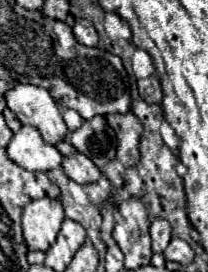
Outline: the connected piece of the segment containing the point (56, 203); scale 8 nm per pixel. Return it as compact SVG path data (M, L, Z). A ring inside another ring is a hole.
M39 198L23 208L23 236L29 250L47 250L61 228L65 214L61 200Z

